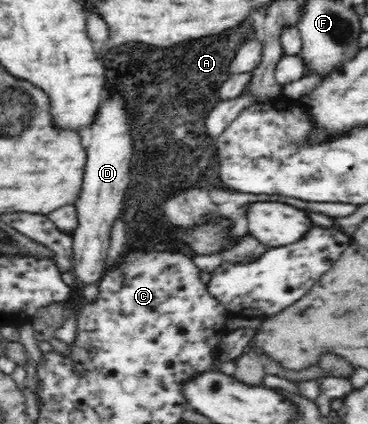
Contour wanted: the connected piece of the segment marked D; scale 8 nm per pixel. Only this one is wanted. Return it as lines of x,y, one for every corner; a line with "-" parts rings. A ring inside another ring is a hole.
111,96
107,102
99,108
95,122
89,128
89,136
83,138
83,146
87,148
87,168
83,178
83,190
79,196
77,206
78,227
71,234
73,237
73,266
72,274
75,275
74,287
81,290
89,284
97,285
104,274
105,259
109,250
109,238
111,228
123,204
125,190
131,182
129,172
129,158
133,152
133,141
131,141
131,129
126,111
123,110
122,96

